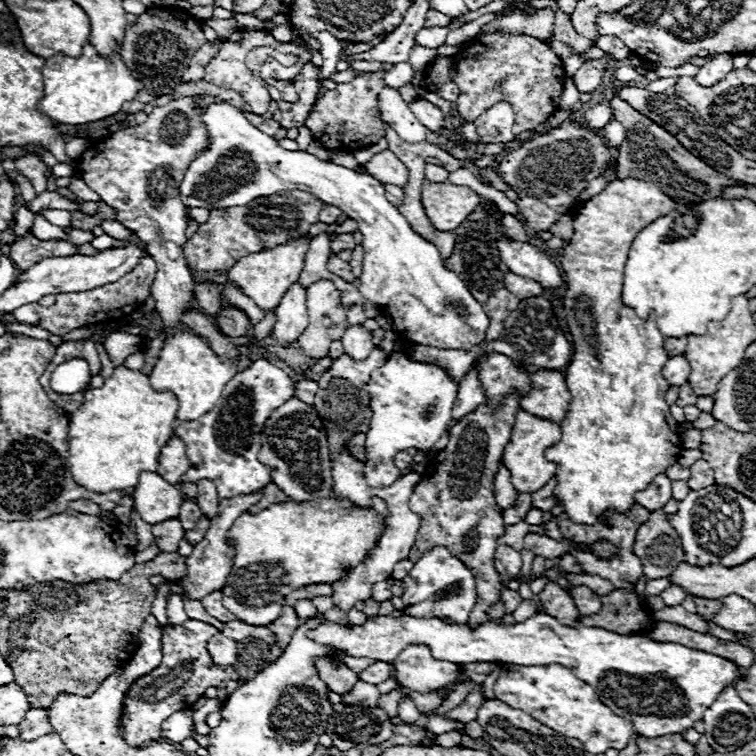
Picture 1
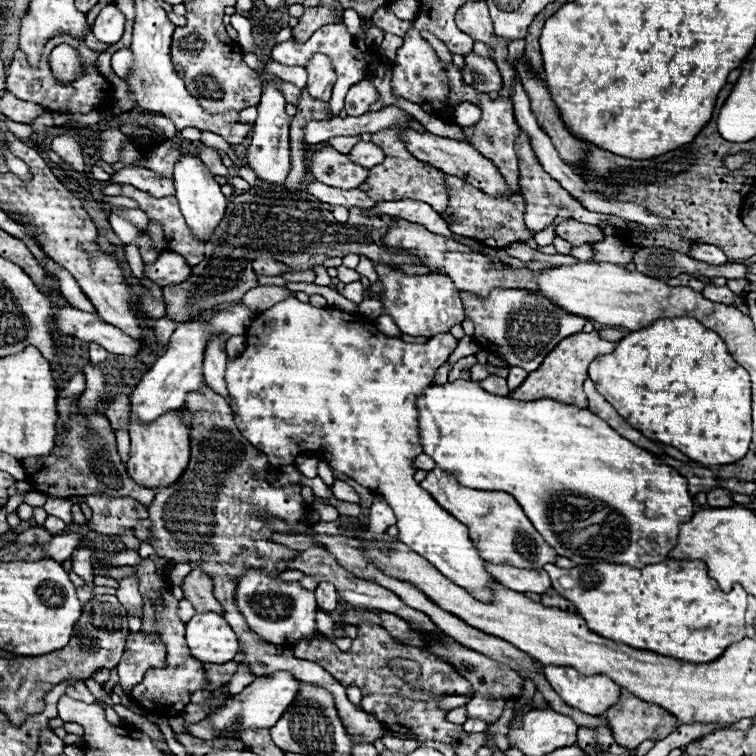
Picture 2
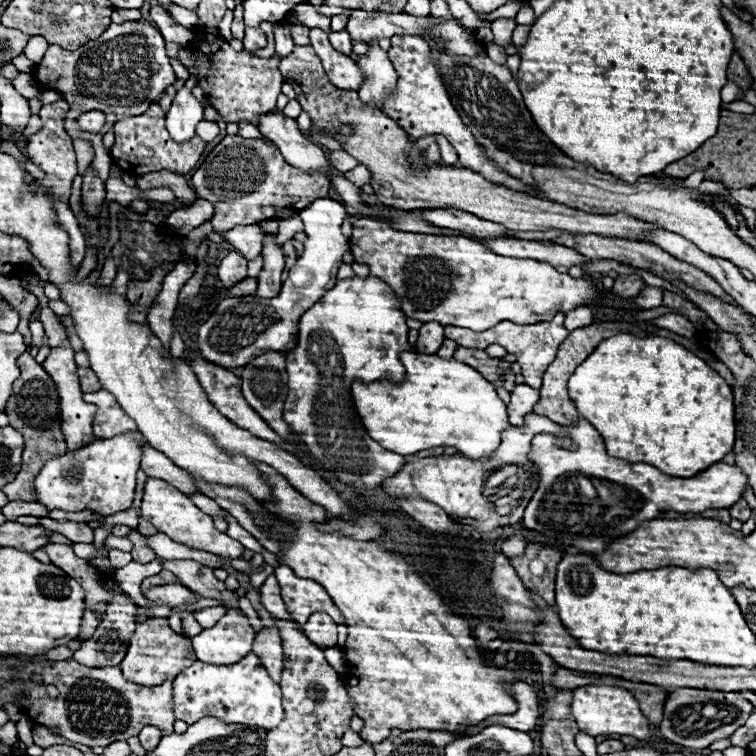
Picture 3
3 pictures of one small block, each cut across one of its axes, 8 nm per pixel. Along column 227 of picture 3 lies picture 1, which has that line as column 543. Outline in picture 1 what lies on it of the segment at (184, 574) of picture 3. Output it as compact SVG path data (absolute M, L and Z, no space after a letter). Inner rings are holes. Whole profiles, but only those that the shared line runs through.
M548 582L544 586L544 590L538 594L540 604L544 606L546 614L554 616L554 618L578 618L578 610L576 604L570 596L570 592L554 582Z

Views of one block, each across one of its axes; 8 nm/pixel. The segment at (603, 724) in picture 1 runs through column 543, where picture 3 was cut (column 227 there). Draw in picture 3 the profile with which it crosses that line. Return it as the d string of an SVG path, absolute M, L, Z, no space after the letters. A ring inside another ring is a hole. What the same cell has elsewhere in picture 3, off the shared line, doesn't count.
M254 652L246 654L238 664L217 666L196 662L174 678L174 714L188 724L204 716L214 716L226 724L250 724L270 730L284 716L282 692Z

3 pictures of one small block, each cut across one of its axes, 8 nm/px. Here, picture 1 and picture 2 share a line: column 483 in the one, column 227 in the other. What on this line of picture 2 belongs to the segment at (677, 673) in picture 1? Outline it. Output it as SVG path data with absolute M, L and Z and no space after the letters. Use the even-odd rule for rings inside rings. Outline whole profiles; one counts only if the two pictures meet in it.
M213 612L197 613L185 624L185 639L192 655L202 663L224 664L230 662L238 652L238 640L232 628L220 614Z

